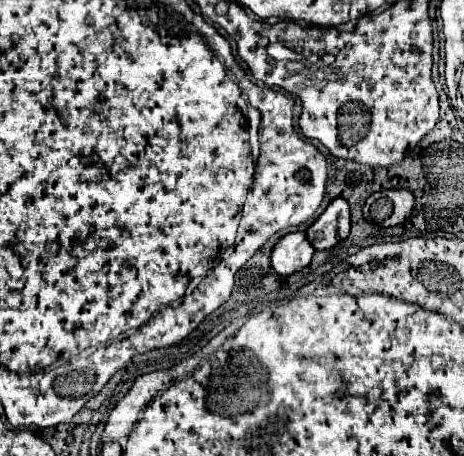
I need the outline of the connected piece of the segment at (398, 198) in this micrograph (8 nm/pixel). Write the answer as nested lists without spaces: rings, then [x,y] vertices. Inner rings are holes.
[[[391,189],[391,191],[385,191],[385,197],[391,199],[393,203],[393,213],[391,217],[387,217],[381,227],[393,227],[393,225],[399,225],[403,223],[409,215],[411,215],[411,209],[415,205],[415,199],[413,199],[413,193],[405,191],[405,189]]]

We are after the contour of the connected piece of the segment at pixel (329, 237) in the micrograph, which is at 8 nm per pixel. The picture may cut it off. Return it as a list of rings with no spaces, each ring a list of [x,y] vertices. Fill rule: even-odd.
[[[335,199],[323,215],[305,231],[309,243],[317,251],[329,251],[349,235],[349,205],[345,199]]]

